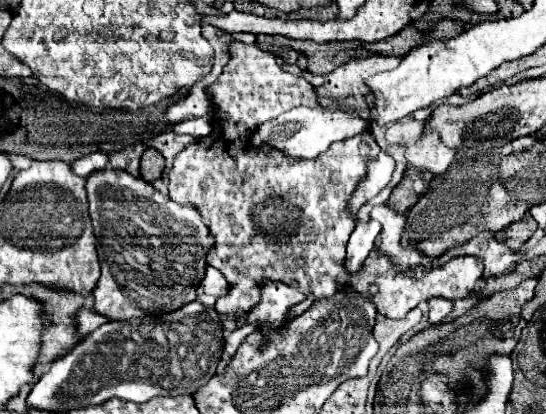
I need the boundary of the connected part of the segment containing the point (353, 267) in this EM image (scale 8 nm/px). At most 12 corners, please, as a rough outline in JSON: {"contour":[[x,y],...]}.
{"contour":[[375,220],[361,222],[347,242],[345,270],[363,268],[381,228]]}

